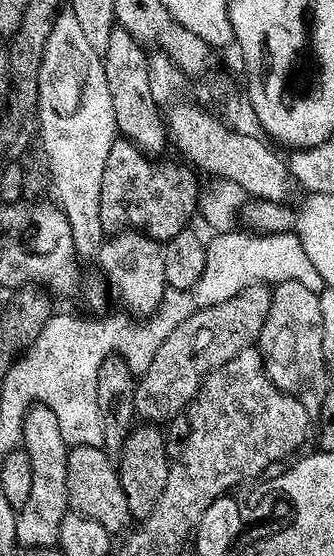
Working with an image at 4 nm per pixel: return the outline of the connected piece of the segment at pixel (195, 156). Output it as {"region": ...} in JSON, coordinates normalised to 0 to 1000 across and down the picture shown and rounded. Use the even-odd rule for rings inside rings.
{"region":[[[521,187],[503,198],[503,241],[533,261],[542,282],[575,293],[596,308],[620,306],[644,322],[704,326],[760,360],[853,365],[874,336],[865,297],[829,277],[829,268],[805,270],[781,246],[722,243],[689,234],[662,210],[626,205],[593,191]]]}

